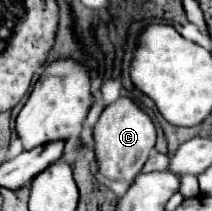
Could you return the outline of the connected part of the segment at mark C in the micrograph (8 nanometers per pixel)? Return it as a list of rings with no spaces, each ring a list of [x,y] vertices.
[[[119,97],[115,103],[107,105],[99,115],[93,127],[93,137],[95,137],[93,151],[95,151],[97,171],[113,181],[119,179],[133,181],[155,147],[155,125],[149,119],[149,115],[141,111],[137,103],[133,103],[129,97]]]

